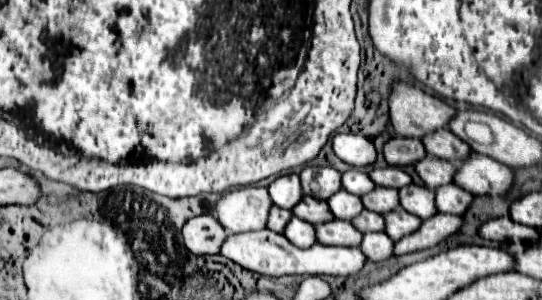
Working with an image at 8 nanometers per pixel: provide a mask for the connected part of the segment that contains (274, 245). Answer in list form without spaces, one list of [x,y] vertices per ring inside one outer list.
[[[268,228],[258,232],[244,232],[244,234],[232,234],[222,244],[222,256],[228,260],[240,264],[246,270],[264,274],[264,276],[286,276],[286,274],[298,274],[298,276],[352,276],[362,270],[366,258],[360,248],[338,248],[338,246],[324,246],[316,242],[314,246],[302,250],[294,246],[284,234],[276,234]]]

